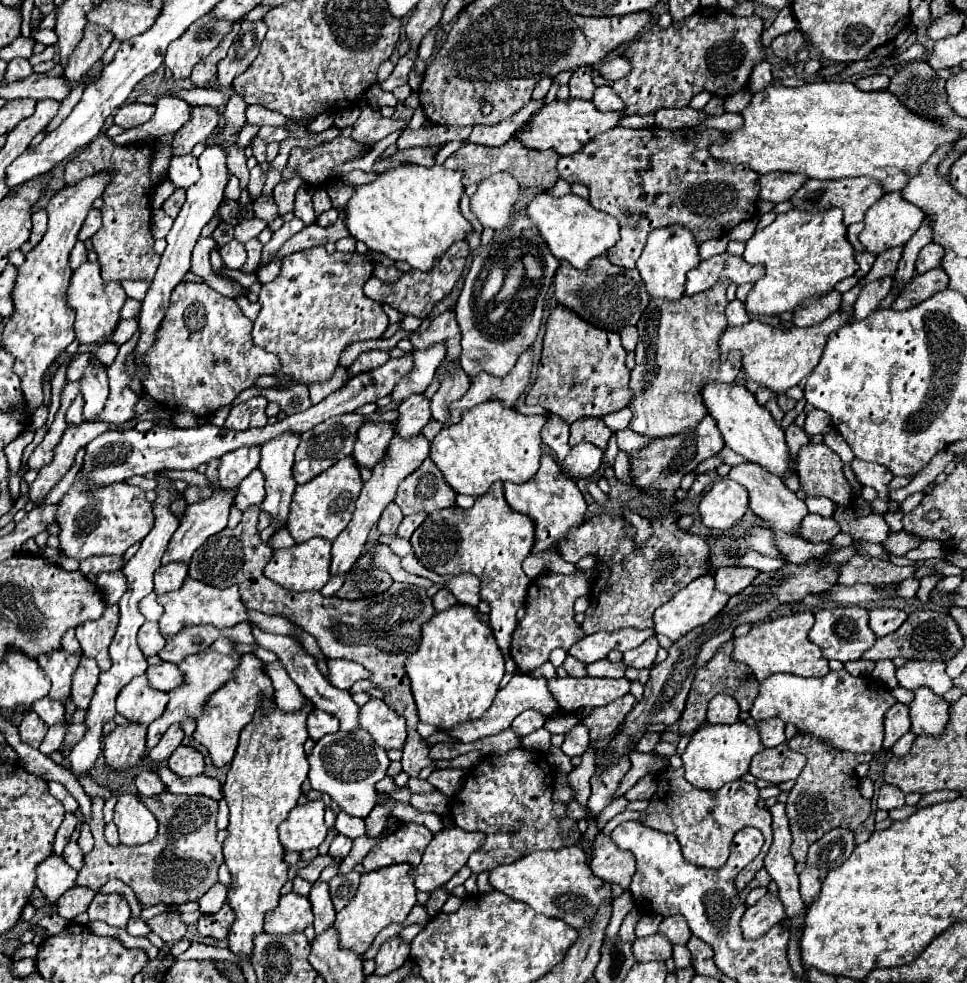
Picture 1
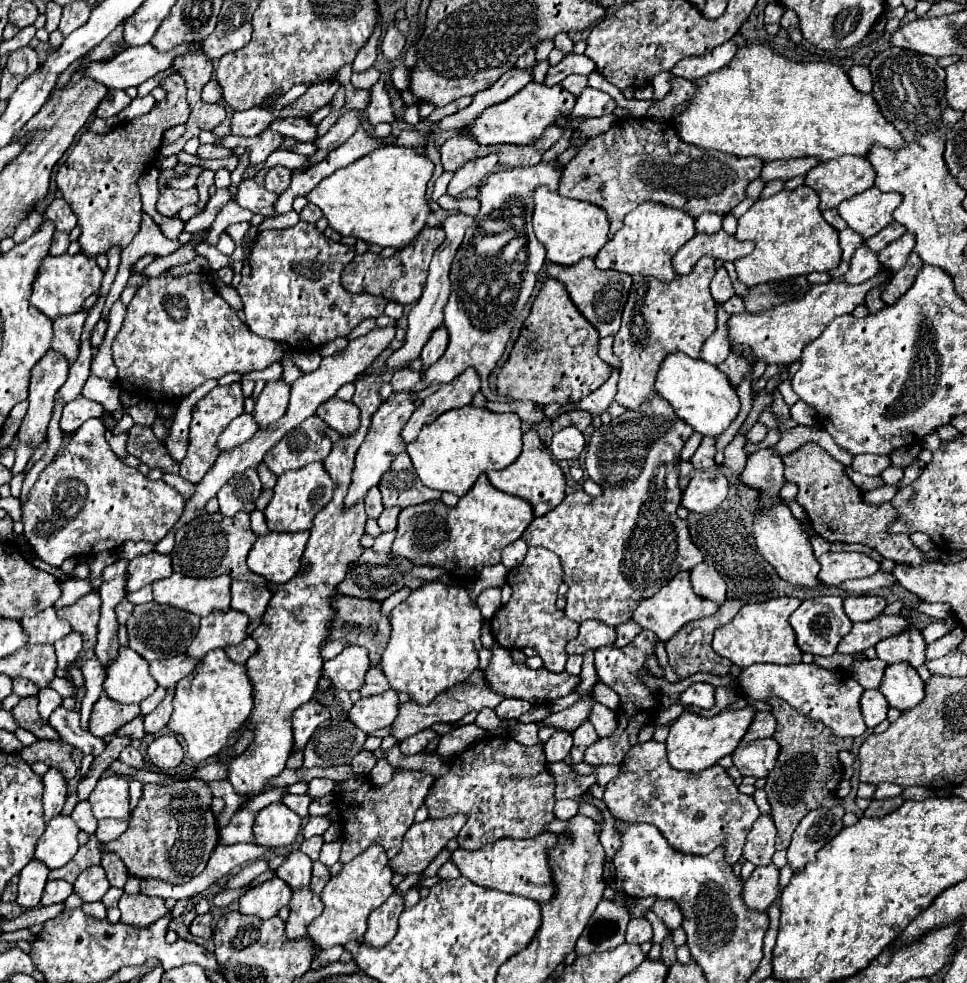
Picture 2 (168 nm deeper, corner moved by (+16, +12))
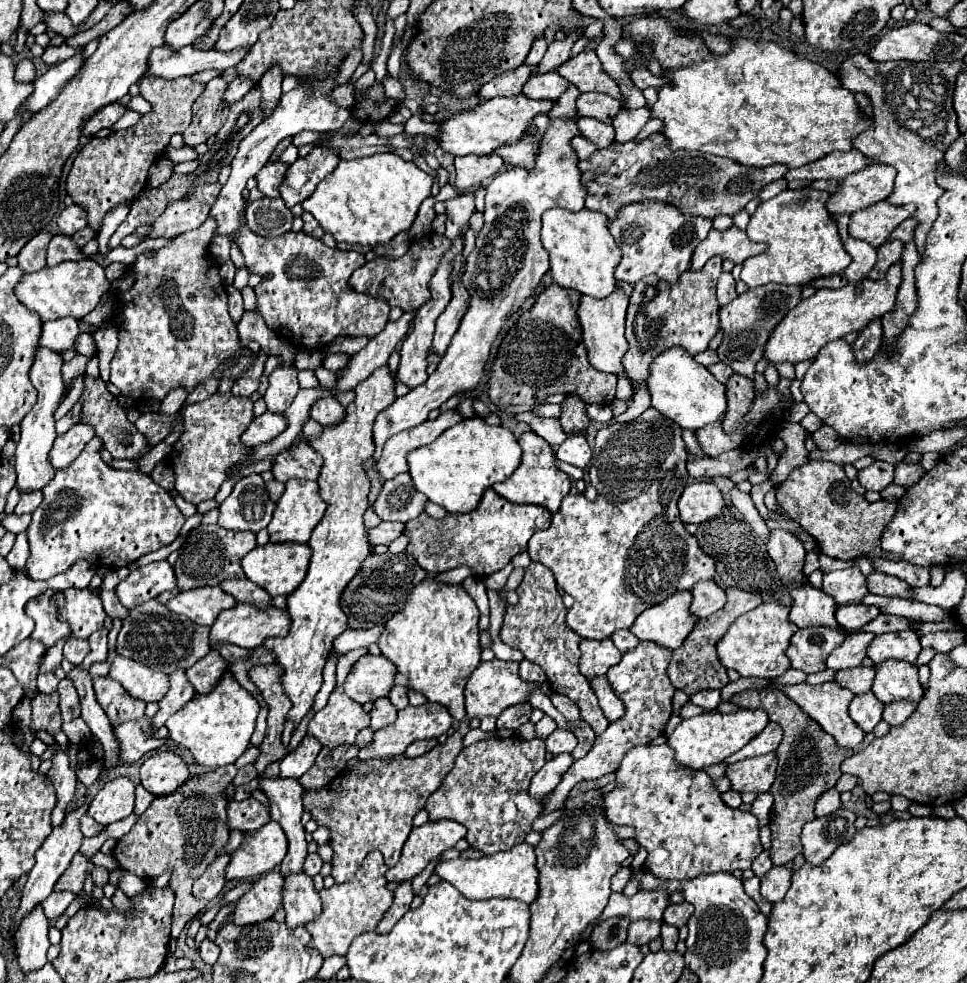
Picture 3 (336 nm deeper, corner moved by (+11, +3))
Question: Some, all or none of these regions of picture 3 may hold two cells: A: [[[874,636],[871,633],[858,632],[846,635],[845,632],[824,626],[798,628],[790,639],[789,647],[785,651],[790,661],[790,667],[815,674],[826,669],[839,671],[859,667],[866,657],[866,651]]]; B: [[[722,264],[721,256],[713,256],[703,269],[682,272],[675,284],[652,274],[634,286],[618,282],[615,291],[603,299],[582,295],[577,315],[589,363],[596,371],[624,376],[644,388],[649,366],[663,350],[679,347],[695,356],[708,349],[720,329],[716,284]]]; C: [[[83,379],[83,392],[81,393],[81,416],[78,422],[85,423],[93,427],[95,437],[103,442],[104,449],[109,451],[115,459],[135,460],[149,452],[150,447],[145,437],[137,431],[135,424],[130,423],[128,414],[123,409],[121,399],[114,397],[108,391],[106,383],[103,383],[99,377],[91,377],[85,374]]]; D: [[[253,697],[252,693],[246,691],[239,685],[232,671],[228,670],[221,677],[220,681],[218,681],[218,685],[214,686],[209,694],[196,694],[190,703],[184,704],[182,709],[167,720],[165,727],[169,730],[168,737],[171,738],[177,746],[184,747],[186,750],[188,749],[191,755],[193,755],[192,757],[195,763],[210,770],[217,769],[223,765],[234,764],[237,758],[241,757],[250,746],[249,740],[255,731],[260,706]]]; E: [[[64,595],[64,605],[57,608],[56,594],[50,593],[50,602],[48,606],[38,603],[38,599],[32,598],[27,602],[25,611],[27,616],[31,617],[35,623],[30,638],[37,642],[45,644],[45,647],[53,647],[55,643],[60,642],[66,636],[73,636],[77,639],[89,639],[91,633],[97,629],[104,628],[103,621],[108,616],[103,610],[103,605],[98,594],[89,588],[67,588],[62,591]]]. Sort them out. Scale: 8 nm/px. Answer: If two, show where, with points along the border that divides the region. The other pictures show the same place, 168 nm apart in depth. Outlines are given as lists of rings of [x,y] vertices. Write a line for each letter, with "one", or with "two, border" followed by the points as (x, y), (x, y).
A: two, border (846, 635), (824, 658), (826, 667)
B: two, border (633, 286), (623, 329), (628, 348), (621, 358), (622, 367), (628, 377)
C: one
D: one
E: two, border (58, 608), (57, 613), (68, 625), (71, 634)

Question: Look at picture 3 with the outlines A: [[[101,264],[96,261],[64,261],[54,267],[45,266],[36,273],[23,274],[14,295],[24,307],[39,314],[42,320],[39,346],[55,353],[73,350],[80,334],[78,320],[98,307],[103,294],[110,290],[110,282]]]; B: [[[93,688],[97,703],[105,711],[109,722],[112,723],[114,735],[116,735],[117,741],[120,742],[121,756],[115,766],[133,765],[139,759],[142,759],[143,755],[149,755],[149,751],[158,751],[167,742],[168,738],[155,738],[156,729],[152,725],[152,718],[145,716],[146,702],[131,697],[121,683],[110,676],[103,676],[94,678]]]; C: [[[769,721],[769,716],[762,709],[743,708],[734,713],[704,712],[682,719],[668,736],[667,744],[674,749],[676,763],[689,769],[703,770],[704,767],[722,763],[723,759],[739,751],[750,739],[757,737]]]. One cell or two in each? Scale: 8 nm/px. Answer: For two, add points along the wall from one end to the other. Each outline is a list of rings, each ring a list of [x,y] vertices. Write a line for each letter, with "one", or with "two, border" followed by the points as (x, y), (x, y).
A: two, border (77, 320), (73, 316), (62, 316), (42, 322)
B: two, border (144, 716), (118, 722), (113, 726)
C: one

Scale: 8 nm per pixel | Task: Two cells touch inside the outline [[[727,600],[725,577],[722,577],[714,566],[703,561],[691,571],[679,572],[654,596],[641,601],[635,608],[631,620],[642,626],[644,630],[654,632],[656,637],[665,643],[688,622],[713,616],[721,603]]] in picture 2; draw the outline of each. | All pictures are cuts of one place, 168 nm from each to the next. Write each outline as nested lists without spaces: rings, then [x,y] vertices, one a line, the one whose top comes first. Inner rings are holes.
[[[704,561],[697,564],[691,570],[690,579],[692,581],[692,589],[701,598],[710,599],[718,603],[728,600],[725,577],[722,577],[711,564],[707,564]]]
[[[683,571],[676,574],[672,581],[662,586],[654,596],[645,598],[635,608],[631,620],[637,625],[642,626],[644,630],[650,630],[656,634],[656,637],[662,642],[670,640],[672,636],[678,633],[688,622],[701,620],[708,616],[713,616],[721,606],[721,603],[710,599],[701,598],[695,594],[692,589],[692,581],[690,579],[691,571]]]

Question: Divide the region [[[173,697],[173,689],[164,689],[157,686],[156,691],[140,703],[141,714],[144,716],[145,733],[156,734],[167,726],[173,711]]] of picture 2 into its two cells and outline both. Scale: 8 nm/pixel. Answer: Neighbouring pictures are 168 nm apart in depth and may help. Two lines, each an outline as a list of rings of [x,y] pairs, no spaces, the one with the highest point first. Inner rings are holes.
[[[161,686],[156,687],[156,691],[152,693],[151,696],[148,696],[144,701],[140,703],[141,714],[146,716],[154,710],[156,707],[164,701],[167,689],[162,688]]]
[[[167,689],[164,701],[159,704],[152,712],[144,716],[144,732],[147,734],[156,734],[159,730],[165,728],[172,715],[173,706],[172,699],[174,697],[174,690]]]

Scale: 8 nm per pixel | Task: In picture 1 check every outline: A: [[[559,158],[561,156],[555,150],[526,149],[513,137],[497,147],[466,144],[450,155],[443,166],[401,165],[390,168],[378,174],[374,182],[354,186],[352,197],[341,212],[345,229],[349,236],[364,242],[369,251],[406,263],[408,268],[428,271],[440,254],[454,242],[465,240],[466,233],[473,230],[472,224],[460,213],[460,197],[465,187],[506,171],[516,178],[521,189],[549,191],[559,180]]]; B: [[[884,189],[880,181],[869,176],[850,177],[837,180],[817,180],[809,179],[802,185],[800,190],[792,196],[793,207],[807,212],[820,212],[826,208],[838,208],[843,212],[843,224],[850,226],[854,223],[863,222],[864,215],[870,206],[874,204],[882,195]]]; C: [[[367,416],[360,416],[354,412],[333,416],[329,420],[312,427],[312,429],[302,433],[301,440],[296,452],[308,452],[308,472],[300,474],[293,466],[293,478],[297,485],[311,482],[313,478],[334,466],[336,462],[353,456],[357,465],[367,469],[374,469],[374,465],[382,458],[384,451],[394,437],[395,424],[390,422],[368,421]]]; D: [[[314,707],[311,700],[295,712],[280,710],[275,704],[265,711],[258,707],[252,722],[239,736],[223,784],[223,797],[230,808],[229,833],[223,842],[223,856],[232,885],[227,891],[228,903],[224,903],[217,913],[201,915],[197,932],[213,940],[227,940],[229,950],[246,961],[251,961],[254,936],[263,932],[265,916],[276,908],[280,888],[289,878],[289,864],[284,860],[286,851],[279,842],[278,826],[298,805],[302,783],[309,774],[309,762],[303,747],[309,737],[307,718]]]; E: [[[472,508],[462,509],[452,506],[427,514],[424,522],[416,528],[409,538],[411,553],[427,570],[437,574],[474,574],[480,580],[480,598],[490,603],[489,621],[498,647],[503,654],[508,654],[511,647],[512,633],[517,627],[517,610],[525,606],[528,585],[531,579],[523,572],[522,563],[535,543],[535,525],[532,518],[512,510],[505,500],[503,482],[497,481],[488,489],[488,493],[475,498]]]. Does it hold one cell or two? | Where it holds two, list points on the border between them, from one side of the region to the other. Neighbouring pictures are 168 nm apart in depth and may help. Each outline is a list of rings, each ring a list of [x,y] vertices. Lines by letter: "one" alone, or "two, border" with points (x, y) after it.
A: two, border (442, 166), (458, 170), (462, 175), (461, 183), (464, 187)
B: one
C: two, border (367, 421), (355, 433), (351, 455)
D: two, border (228, 903), (233, 912), (234, 919), (227, 934), (227, 939)
E: one

